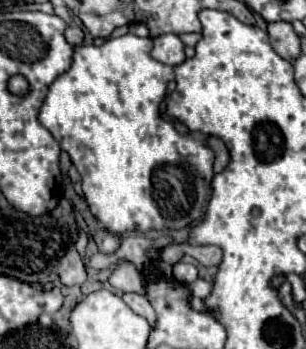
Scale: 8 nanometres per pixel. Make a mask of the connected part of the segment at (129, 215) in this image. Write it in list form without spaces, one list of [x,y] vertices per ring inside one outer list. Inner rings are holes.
[[[124,34],[120,38],[110,38],[106,40],[102,46],[76,46],[74,48],[74,58],[72,58],[72,66],[68,72],[64,72],[62,76],[58,76],[50,90],[48,90],[48,96],[40,108],[40,114],[38,114],[38,120],[40,124],[58,140],[60,148],[64,148],[70,158],[72,158],[72,164],[78,168],[80,176],[82,176],[82,190],[84,190],[84,198],[88,202],[88,208],[90,212],[94,214],[94,218],[98,222],[104,224],[104,228],[112,234],[122,234],[122,232],[148,232],[148,230],[178,230],[178,228],[186,228],[186,226],[194,226],[206,212],[206,206],[208,206],[208,200],[210,200],[210,180],[212,180],[212,162],[214,162],[214,154],[212,150],[204,144],[204,134],[190,134],[190,136],[182,136],[176,132],[176,128],[166,122],[162,116],[160,116],[160,102],[166,94],[166,84],[174,78],[174,70],[172,66],[166,66],[158,60],[154,60],[150,56],[150,50],[152,50],[152,38],[140,38],[136,34]],[[166,166],[176,166],[180,170],[184,170],[184,180],[172,176],[166,172]]]

